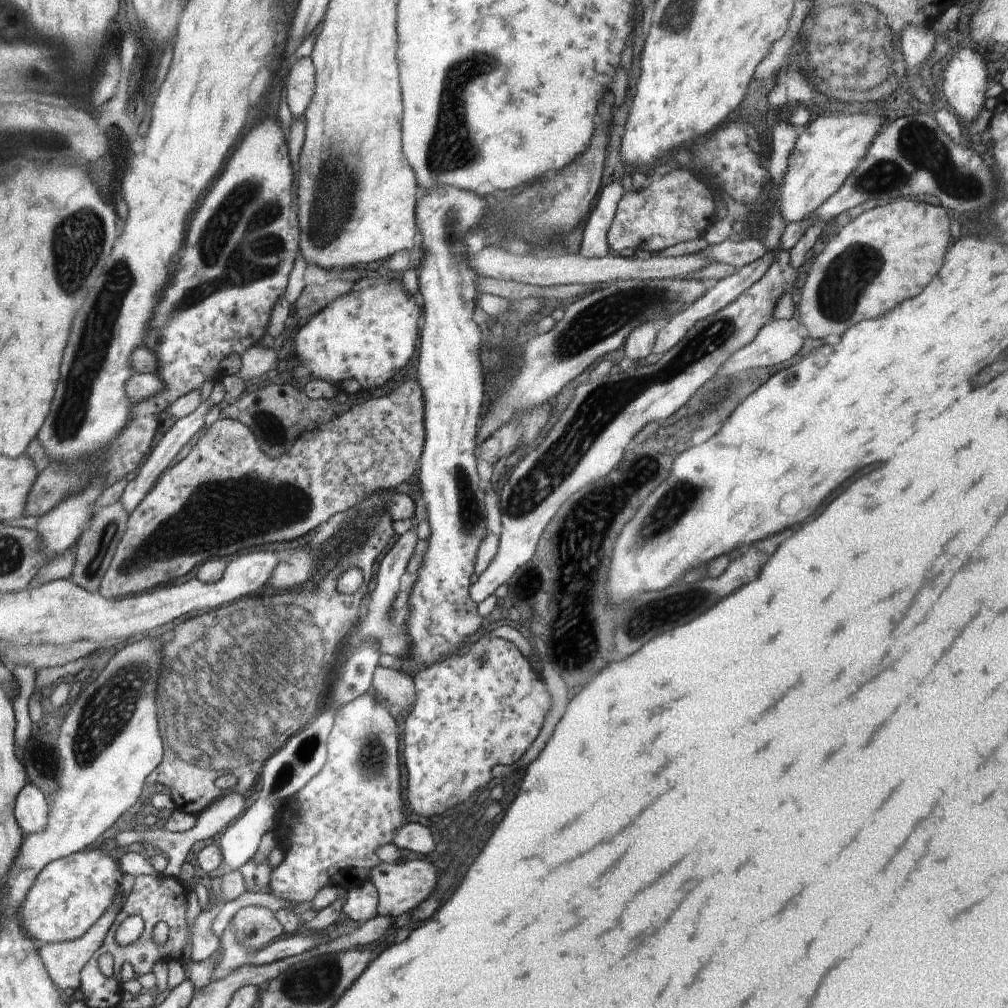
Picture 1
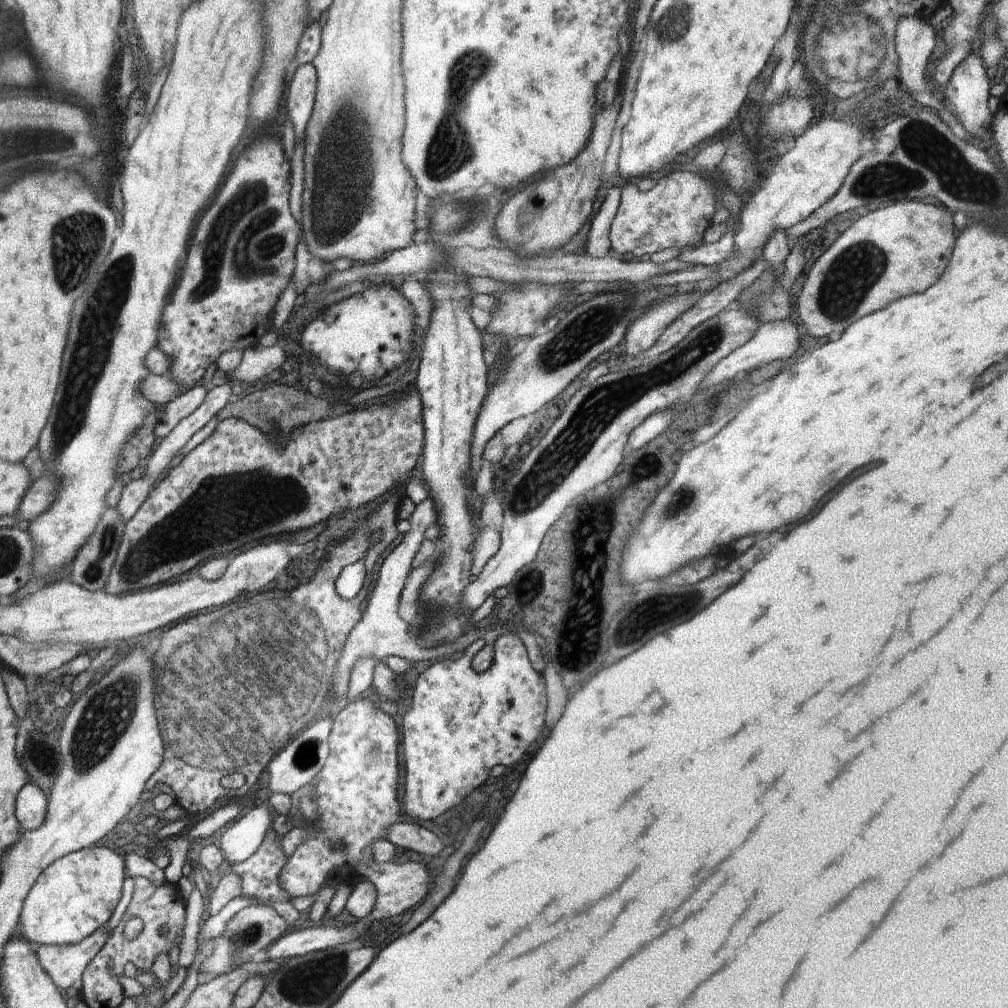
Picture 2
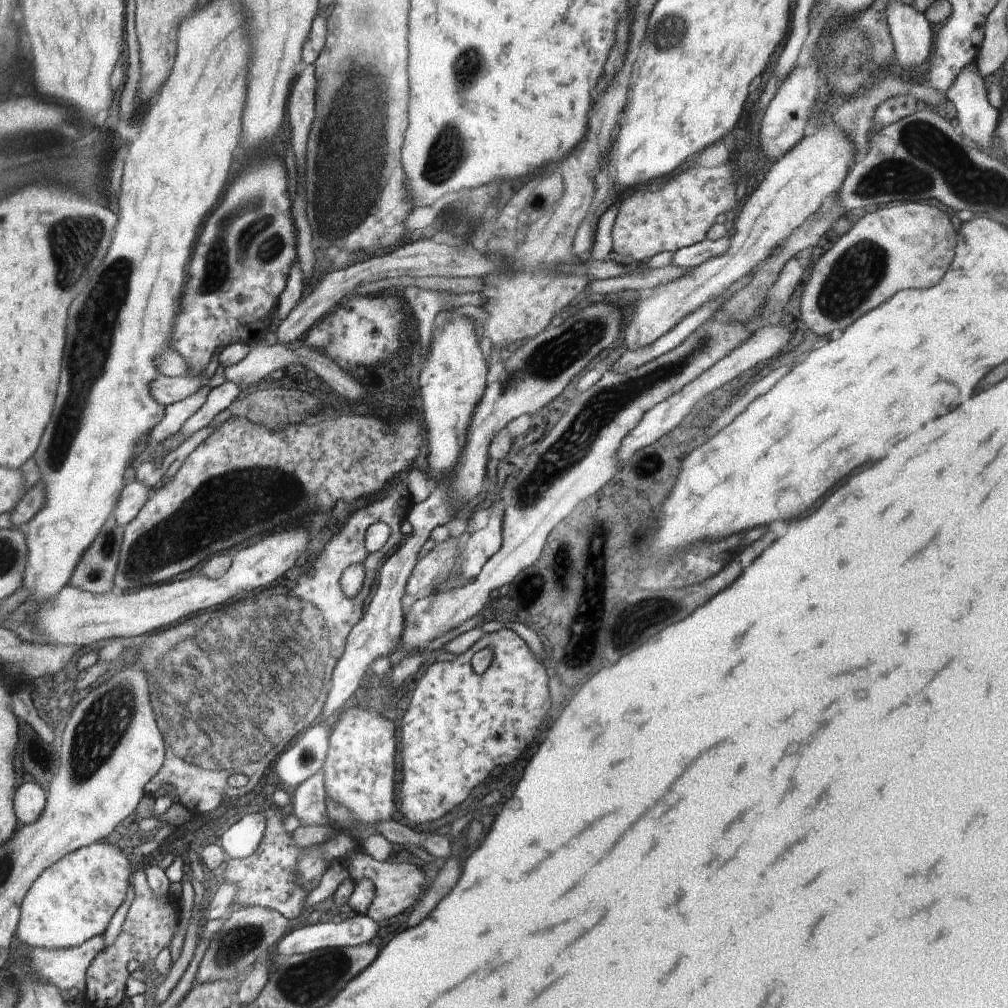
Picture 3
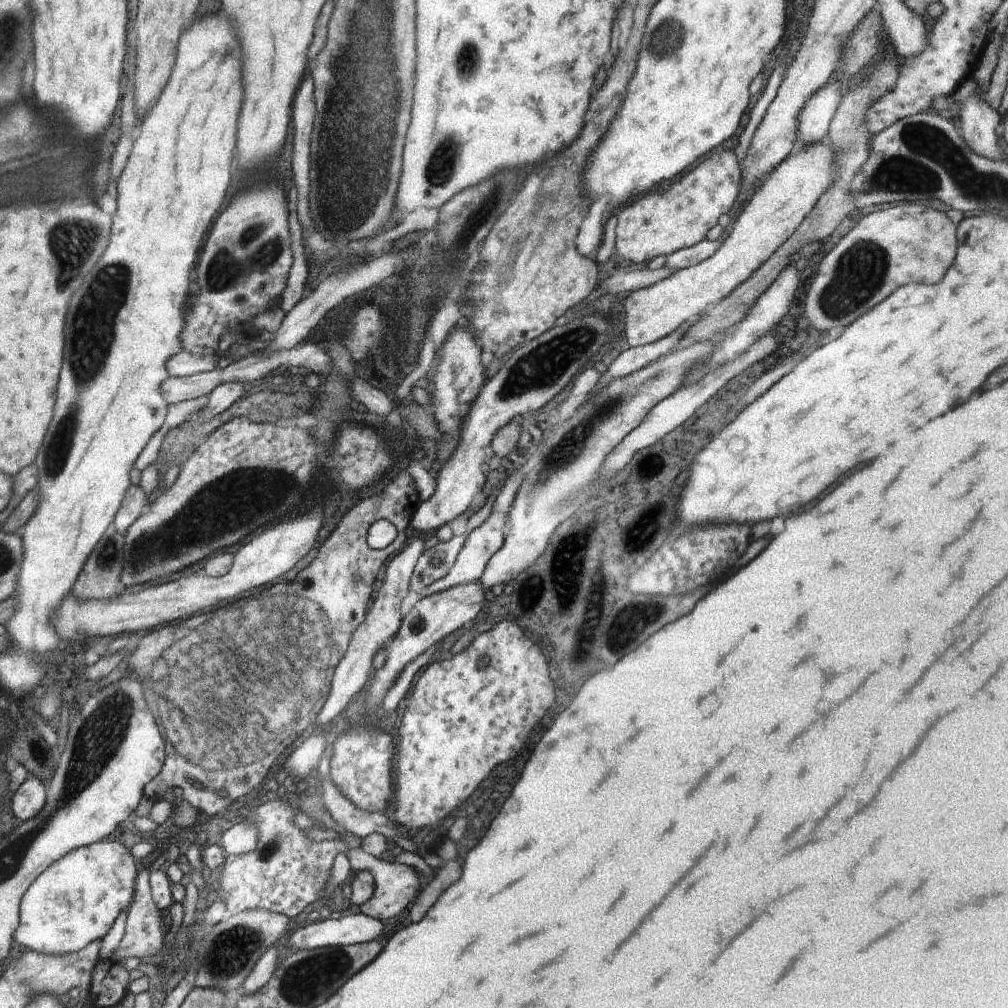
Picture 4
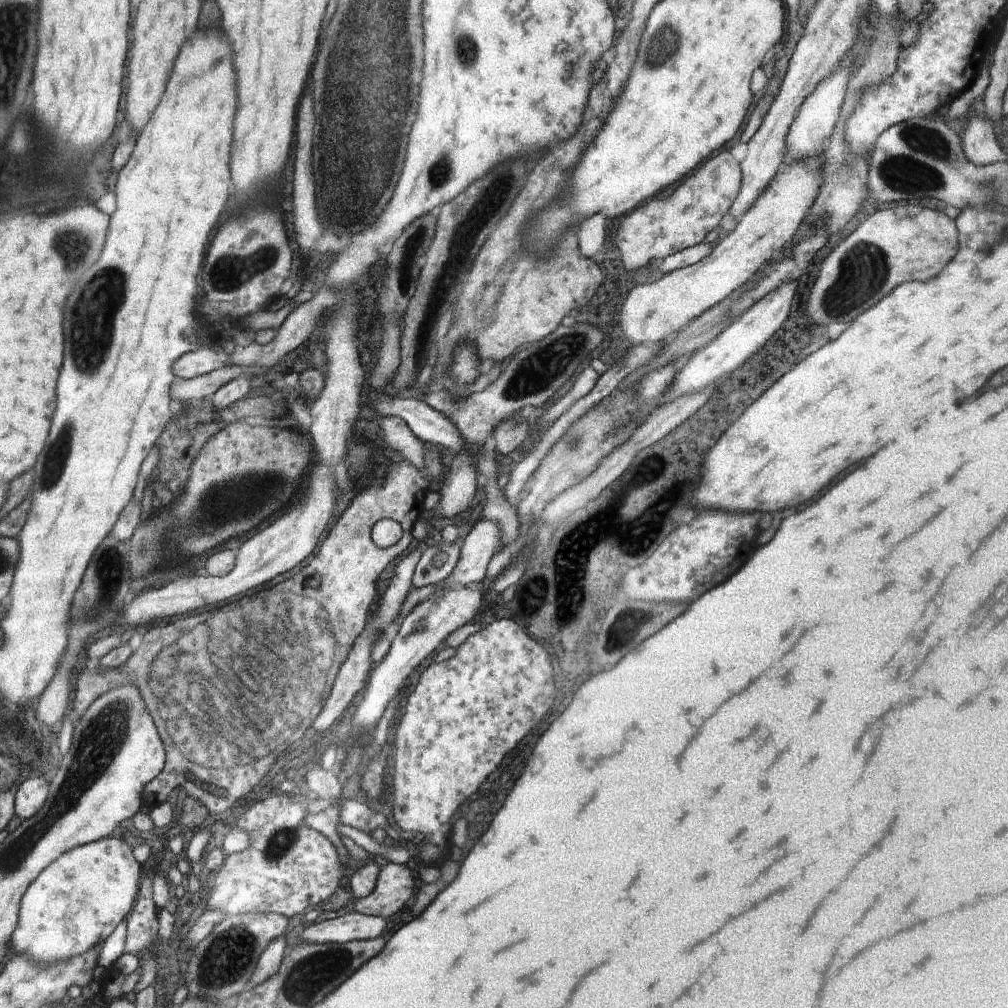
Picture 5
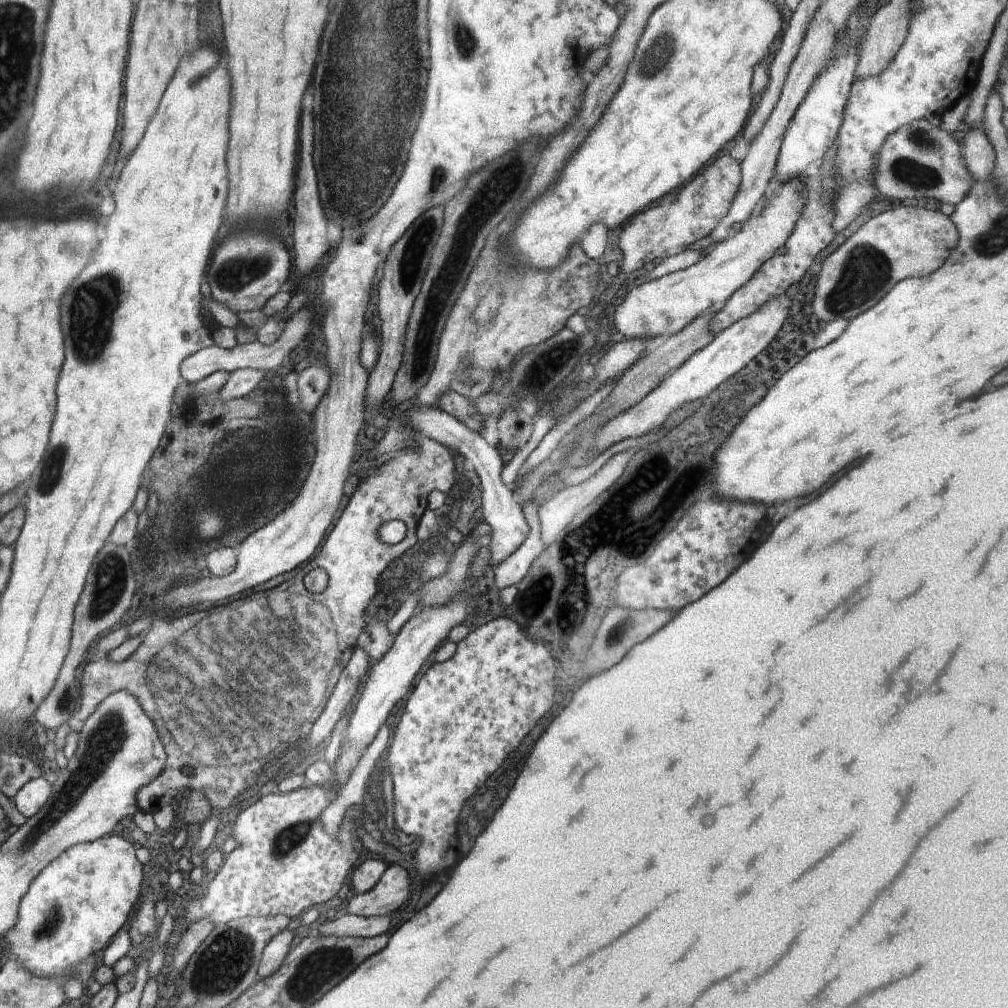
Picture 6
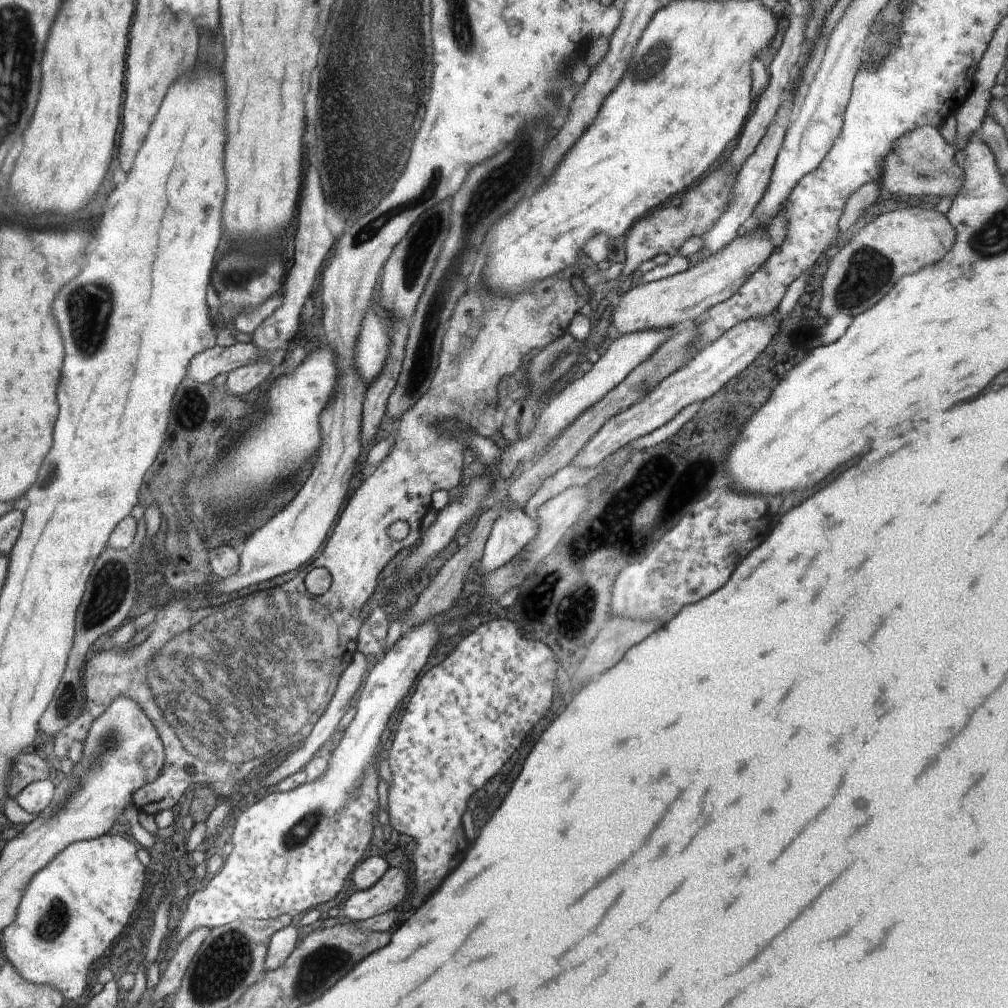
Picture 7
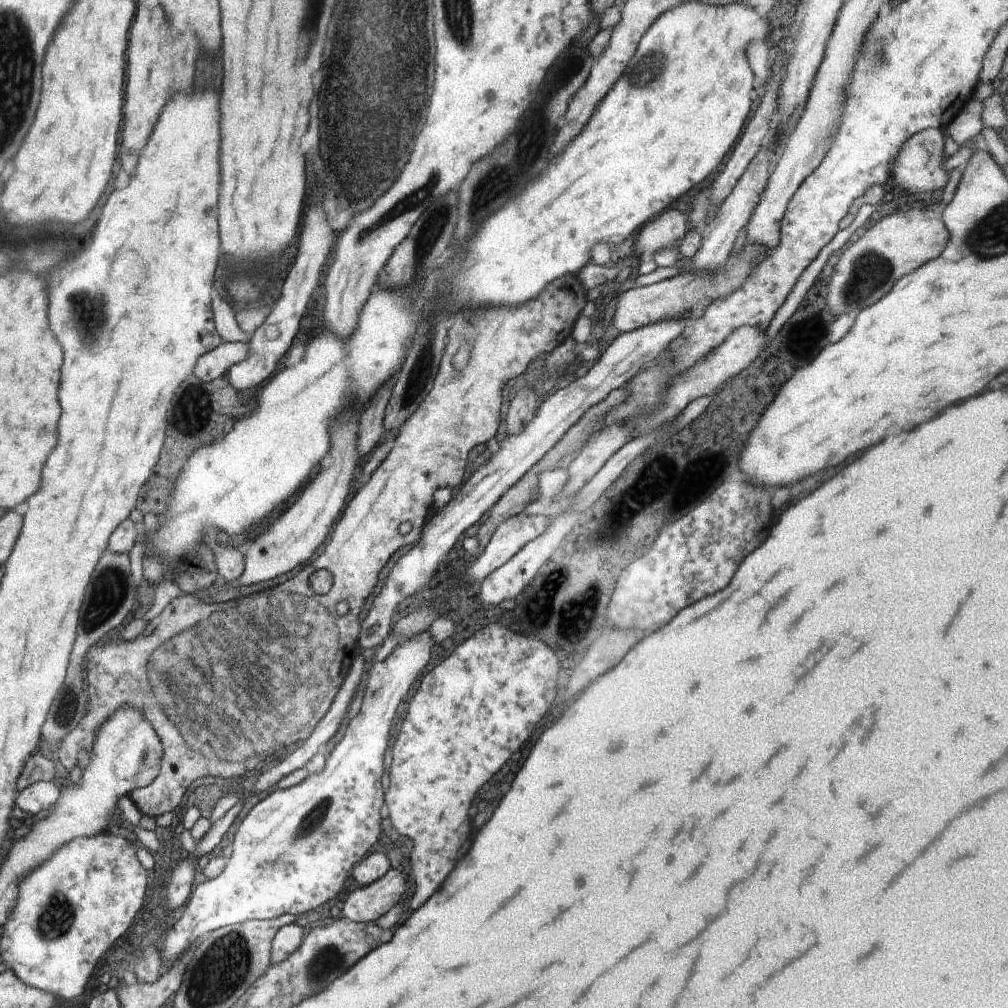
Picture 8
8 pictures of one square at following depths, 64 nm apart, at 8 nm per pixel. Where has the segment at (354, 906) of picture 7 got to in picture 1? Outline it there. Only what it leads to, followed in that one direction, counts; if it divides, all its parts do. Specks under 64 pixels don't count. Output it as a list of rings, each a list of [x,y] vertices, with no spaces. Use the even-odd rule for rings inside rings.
[[[424,859],[406,861],[399,865],[381,862],[371,870],[370,874],[372,884],[376,887],[379,896],[377,915],[393,918],[411,912],[430,895],[434,894],[439,878],[436,867],[432,863],[424,861]]]

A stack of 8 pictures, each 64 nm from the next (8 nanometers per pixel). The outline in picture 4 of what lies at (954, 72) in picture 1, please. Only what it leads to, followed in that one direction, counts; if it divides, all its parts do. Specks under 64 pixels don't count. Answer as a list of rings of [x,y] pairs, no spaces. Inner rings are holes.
[[[973,76],[966,78],[950,96],[960,108],[961,137],[973,153],[989,159],[1000,158],[998,132],[1003,116],[993,109],[983,97]]]

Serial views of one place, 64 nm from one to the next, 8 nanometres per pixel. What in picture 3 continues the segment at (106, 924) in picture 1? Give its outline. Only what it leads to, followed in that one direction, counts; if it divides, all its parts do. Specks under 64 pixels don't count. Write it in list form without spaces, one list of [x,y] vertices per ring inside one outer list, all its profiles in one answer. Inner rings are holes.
[[[98,935],[73,949],[34,947],[28,955],[28,960],[31,969],[39,977],[58,986],[59,989],[70,991],[70,988],[78,988],[77,992],[84,992],[86,971],[102,949],[103,935]]]

